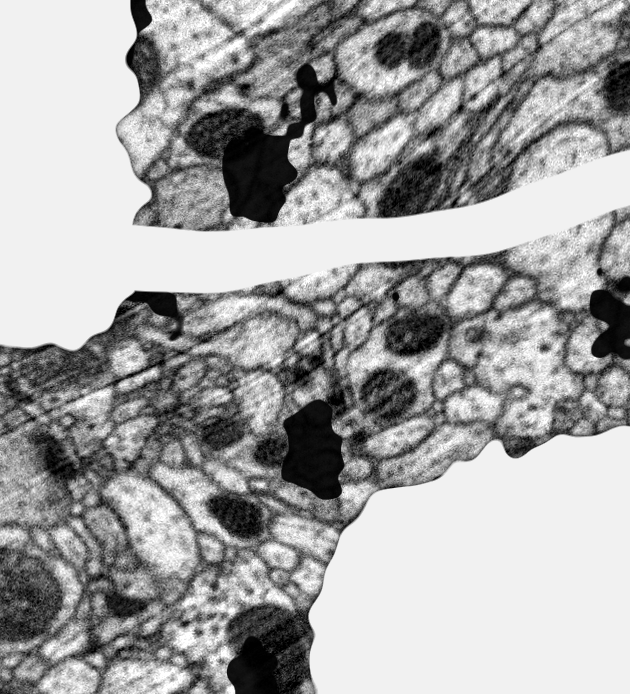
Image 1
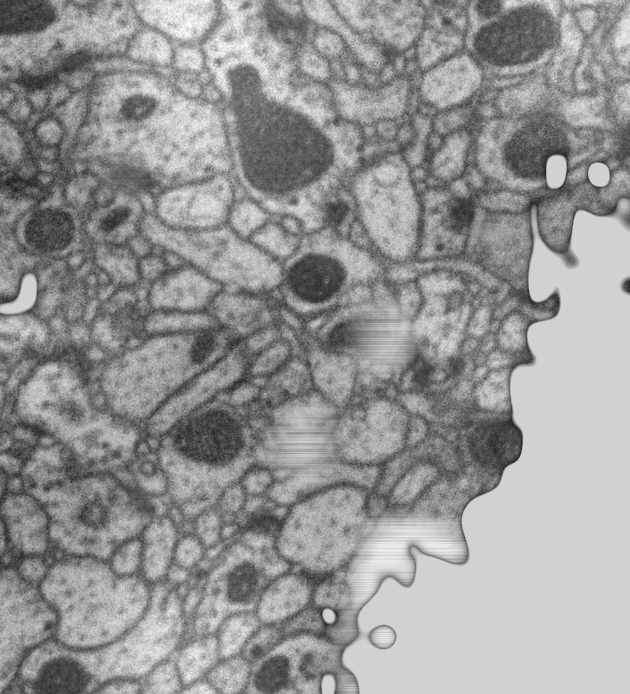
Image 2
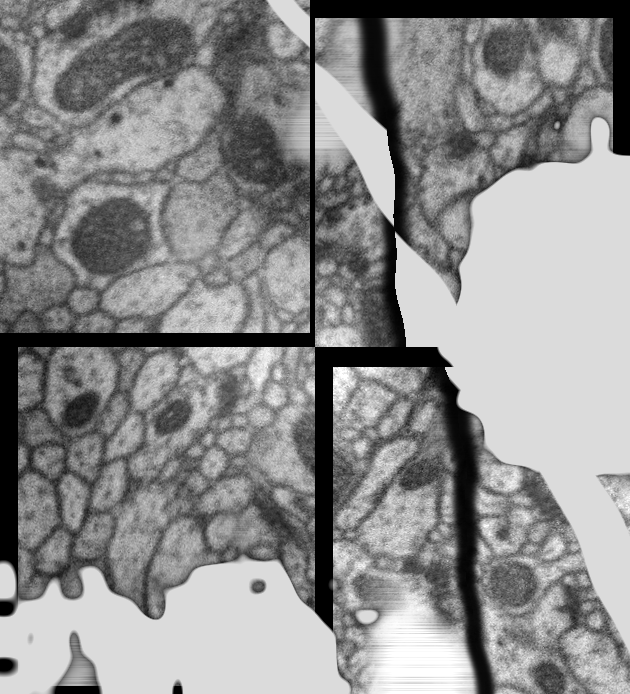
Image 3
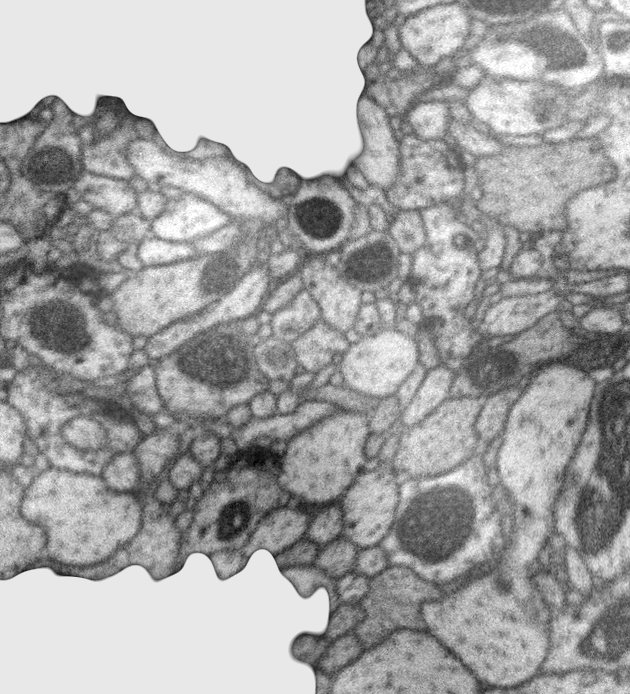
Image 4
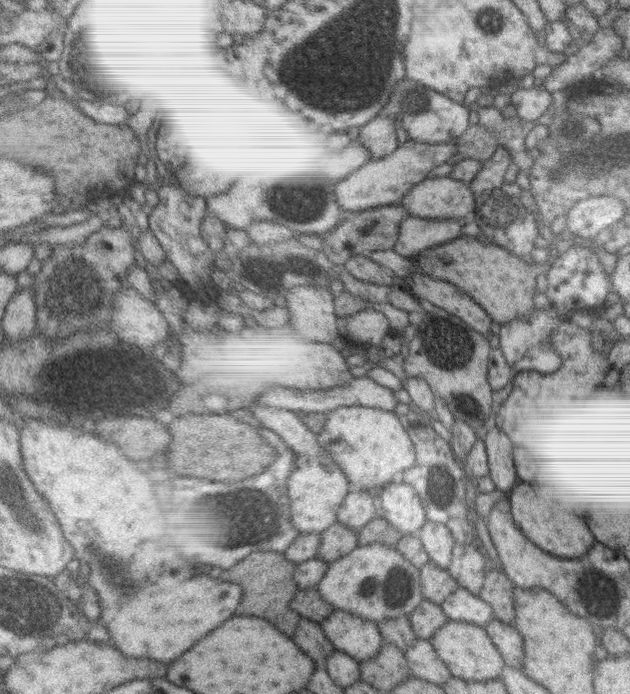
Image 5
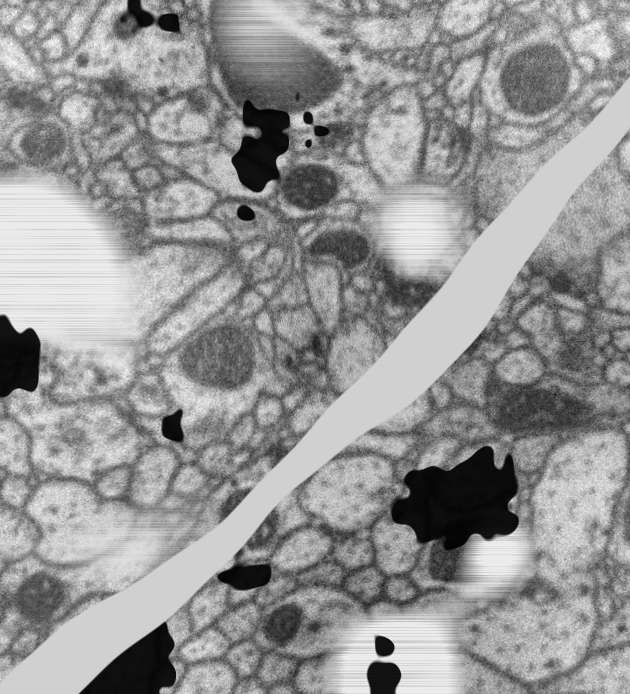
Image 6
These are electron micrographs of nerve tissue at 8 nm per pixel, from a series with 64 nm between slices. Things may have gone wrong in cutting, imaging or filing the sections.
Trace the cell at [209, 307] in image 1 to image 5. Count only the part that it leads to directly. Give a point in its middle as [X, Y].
[365, 392]

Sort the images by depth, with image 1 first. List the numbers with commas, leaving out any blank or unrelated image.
1, 5, 6, 2, 3, 4

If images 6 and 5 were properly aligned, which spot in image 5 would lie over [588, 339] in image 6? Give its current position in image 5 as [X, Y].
[60, 256]

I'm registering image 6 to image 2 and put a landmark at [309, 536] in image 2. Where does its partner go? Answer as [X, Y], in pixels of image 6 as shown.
[334, 491]

